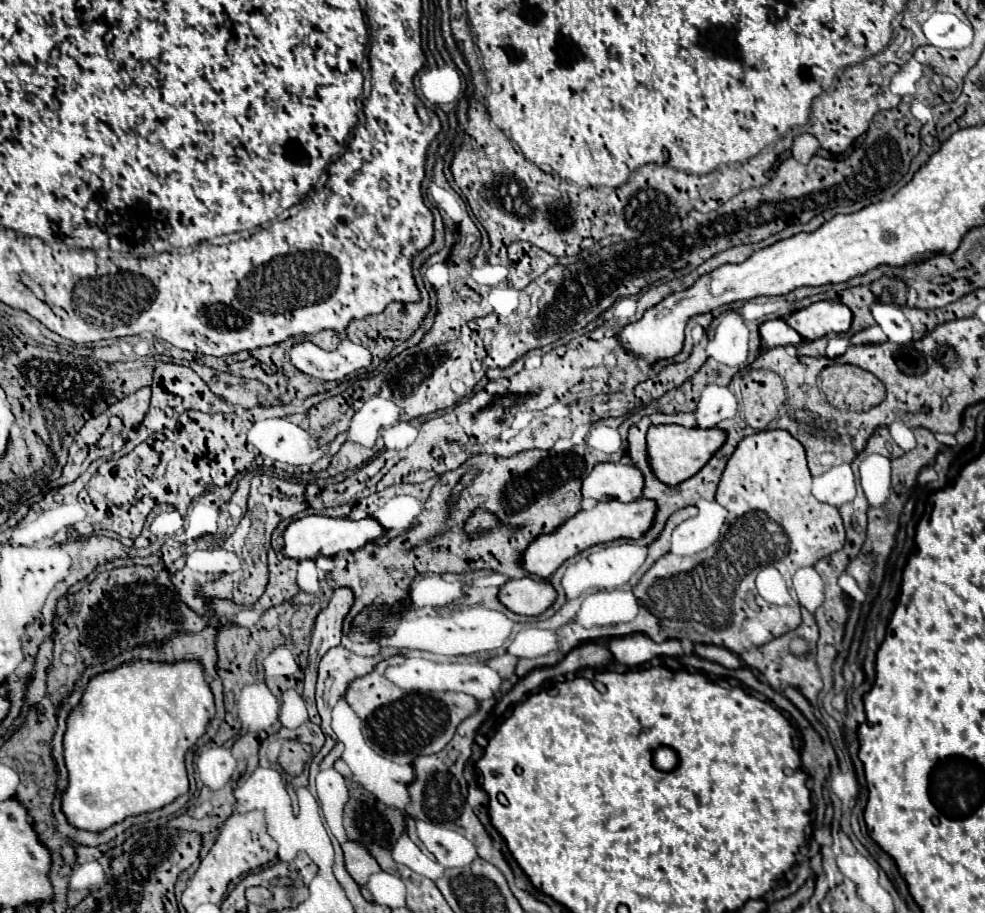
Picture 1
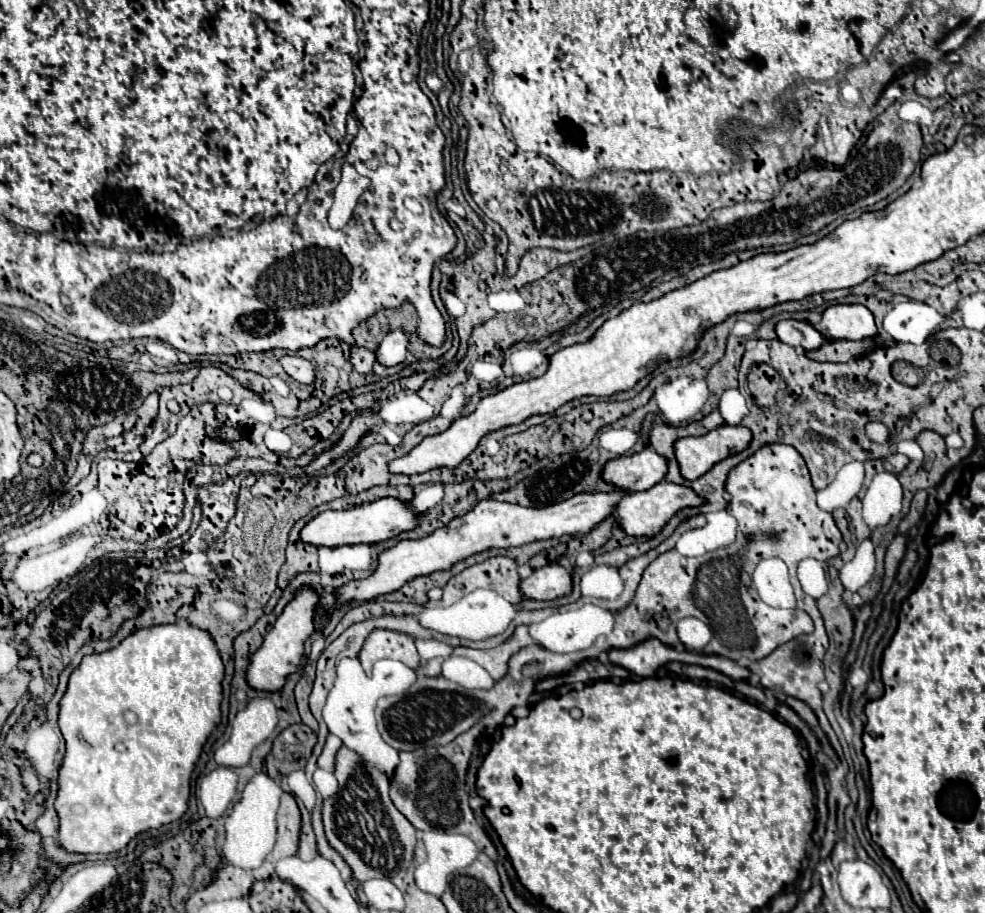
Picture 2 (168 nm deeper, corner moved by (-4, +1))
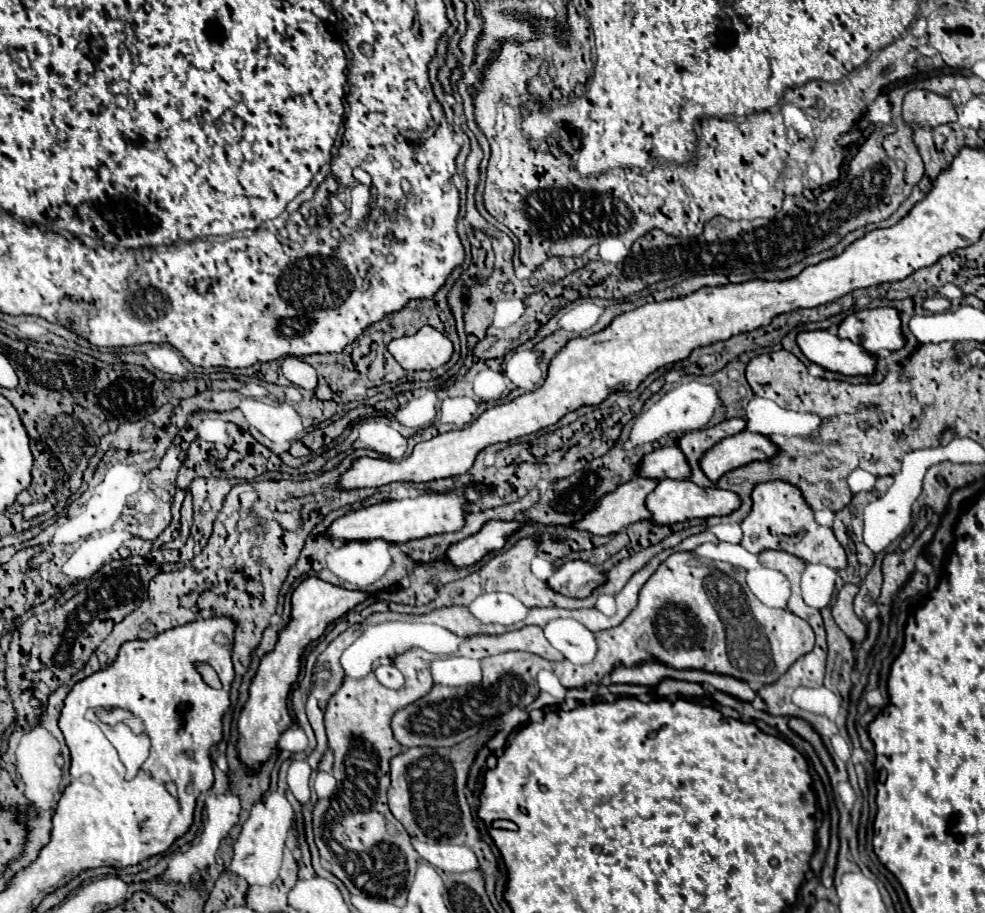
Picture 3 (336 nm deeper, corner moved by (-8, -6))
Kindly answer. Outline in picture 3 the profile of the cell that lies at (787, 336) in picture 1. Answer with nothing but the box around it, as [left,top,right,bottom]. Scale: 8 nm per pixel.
[796,331,876,377]

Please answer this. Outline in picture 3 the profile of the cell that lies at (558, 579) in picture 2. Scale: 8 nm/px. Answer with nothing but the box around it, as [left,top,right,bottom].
[548,561,606,597]

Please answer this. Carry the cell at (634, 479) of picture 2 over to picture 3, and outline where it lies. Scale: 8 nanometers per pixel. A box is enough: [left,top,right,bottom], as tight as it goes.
[640,445,690,479]

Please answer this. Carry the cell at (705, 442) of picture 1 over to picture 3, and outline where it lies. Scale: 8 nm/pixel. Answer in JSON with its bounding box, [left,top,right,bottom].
[702,431,778,483]

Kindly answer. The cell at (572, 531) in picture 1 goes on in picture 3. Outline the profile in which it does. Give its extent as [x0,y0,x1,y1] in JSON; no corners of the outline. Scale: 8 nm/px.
[646,479,740,525]

